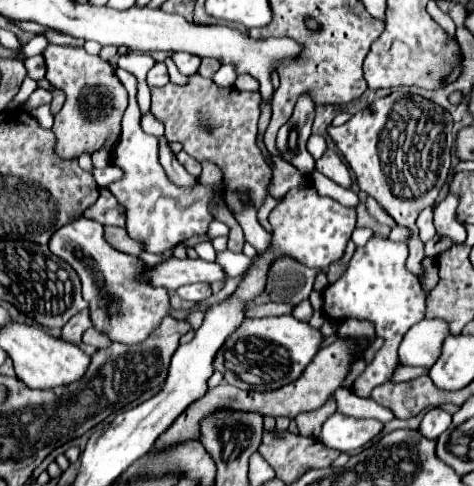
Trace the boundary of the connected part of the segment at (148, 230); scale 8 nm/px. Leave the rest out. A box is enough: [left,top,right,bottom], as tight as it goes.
[107,69,217,255]

